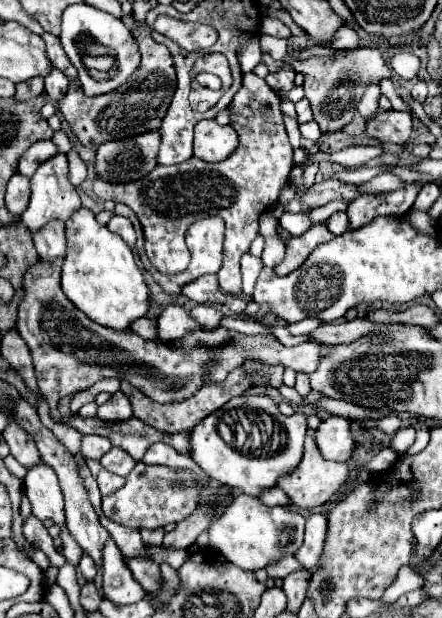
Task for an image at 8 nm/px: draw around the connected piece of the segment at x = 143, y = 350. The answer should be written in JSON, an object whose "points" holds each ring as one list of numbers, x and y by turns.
{"points":[[62,259,54,263,38,261,36,267,26,273,26,297,18,307,16,323,18,333,28,343,28,349,32,353,38,387,49,403,50,414,55,422,60,422,61,418,57,410,60,397,88,389,104,377,126,379,150,399,158,403,170,403,188,399,206,381,224,381,226,375,234,367,240,367,246,359,258,359,268,365,284,365,306,375,314,373,322,359,322,347,316,347,316,343,306,341,288,349,274,335,236,335,232,339,232,345,220,351,202,349,192,355,184,355,168,349,164,341,148,341,136,333,126,335,114,329,106,329,88,319,62,293,60,267]]}

